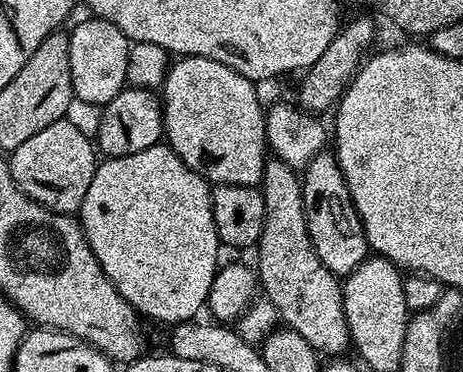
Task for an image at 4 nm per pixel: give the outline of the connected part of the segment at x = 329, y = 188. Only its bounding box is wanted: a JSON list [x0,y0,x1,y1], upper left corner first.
[301,150,369,278]

